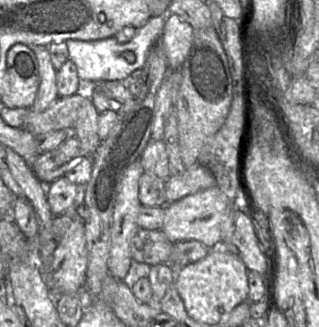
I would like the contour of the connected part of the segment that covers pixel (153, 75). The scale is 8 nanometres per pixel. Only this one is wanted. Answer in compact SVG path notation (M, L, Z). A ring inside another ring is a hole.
M160 39L150 50L142 70L144 72L144 84L142 91L134 97L134 100L121 105L101 90L93 89L92 100L91 98L85 100L73 126L73 134L81 141L88 153L87 157L93 159L91 177L84 186L85 199L80 208L82 209L81 216L85 222L86 248L88 251L86 280L80 293L89 295L92 303L99 298L102 283L110 275L107 263L111 246L111 224L120 184L129 165L140 158L151 139L156 95L169 71ZM108 109L116 111L118 117L109 135L101 140L98 135L98 114Z

